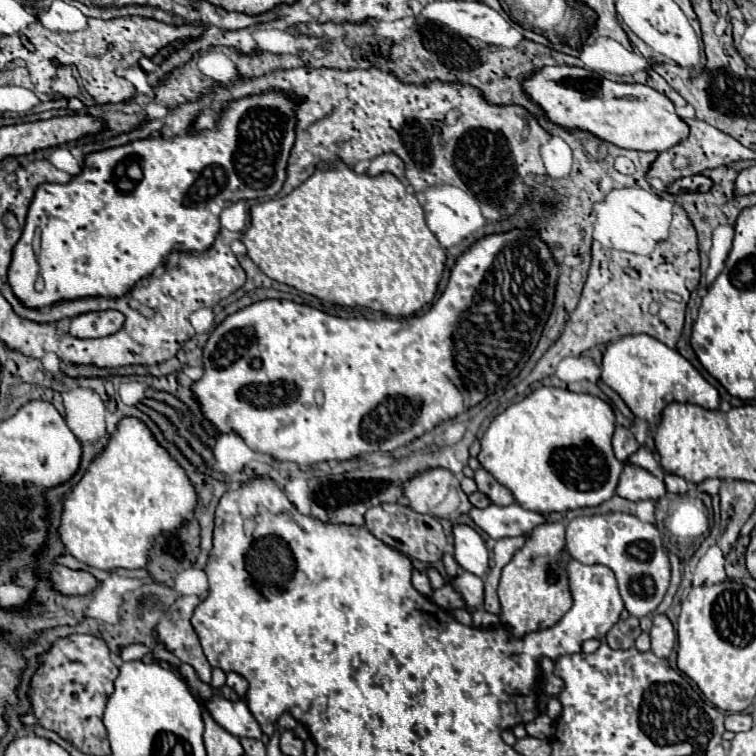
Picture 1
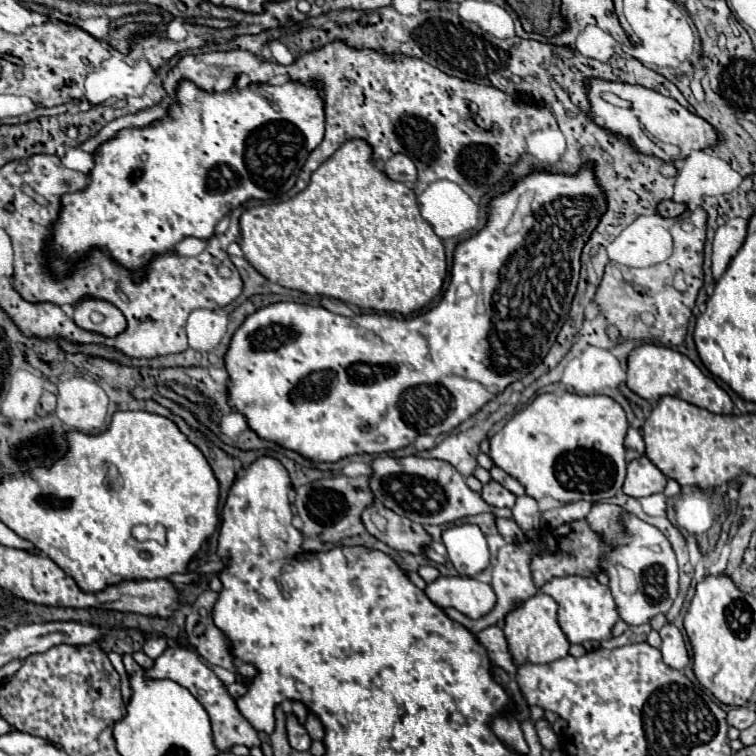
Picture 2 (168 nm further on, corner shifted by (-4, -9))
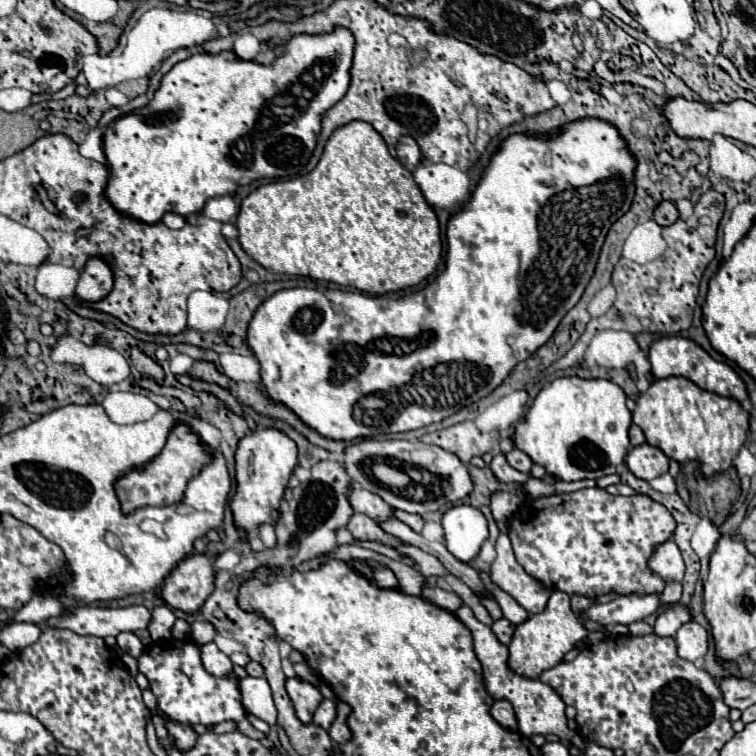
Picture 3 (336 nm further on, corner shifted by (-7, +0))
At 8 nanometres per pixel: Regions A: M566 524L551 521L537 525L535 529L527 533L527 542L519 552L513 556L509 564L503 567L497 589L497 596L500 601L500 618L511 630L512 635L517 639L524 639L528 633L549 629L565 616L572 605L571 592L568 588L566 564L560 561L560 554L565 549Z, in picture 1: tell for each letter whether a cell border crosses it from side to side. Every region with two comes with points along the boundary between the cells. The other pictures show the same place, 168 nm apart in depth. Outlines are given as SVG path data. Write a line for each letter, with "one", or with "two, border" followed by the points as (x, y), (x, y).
A: one

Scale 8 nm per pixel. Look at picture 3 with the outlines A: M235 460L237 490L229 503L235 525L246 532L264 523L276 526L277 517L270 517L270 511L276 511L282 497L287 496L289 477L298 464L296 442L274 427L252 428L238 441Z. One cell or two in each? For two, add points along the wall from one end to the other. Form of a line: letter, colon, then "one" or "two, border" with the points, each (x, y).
A: one

